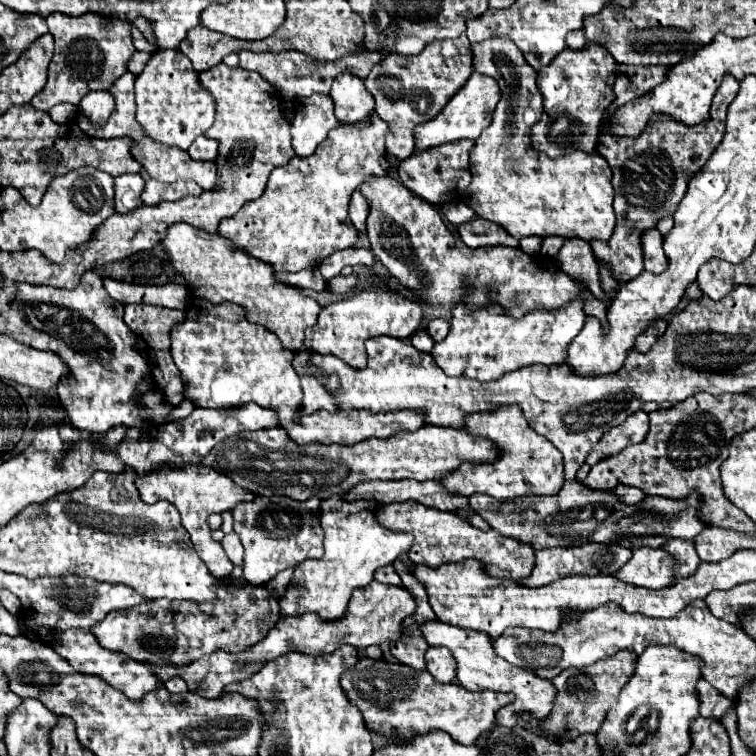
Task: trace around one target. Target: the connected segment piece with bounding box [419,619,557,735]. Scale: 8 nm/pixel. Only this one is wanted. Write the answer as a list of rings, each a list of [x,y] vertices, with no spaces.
[[[425,621],[419,625],[425,641],[431,645],[431,647],[445,647],[453,653],[455,661],[457,661],[457,681],[459,685],[463,685],[465,689],[469,691],[479,691],[479,689],[493,689],[493,691],[503,691],[503,693],[513,693],[515,695],[515,705],[507,705],[499,711],[497,715],[497,725],[503,725],[503,727],[515,727],[515,725],[523,725],[525,729],[541,735],[541,731],[537,731],[535,727],[529,727],[525,725],[517,713],[521,711],[529,711],[535,719],[543,719],[551,713],[553,709],[553,703],[555,703],[555,695],[557,695],[557,689],[553,687],[551,681],[547,679],[541,679],[537,677],[533,671],[525,671],[517,665],[511,665],[509,661],[501,659],[493,645],[491,645],[491,639],[489,635],[477,631],[473,633],[473,629],[461,629],[461,627],[455,627],[455,625],[445,625],[443,621]]]

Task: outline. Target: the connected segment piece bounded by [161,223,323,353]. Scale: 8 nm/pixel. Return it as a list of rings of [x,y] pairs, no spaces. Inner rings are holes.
[[[187,223],[171,225],[165,231],[161,245],[169,253],[169,263],[173,269],[187,281],[193,297],[207,299],[211,303],[237,303],[245,307],[249,321],[275,333],[285,349],[295,353],[303,347],[303,333],[307,327],[317,323],[317,315],[323,307],[313,297],[303,295],[301,289],[281,283],[271,265],[249,257],[245,251],[233,247],[229,239],[199,231]]]

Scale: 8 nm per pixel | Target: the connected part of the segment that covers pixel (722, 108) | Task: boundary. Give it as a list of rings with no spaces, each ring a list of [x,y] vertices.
[[[725,75],[721,81],[709,111],[709,121],[701,125],[681,125],[681,121],[669,121],[669,117],[651,117],[649,129],[641,137],[609,137],[609,133],[599,135],[597,151],[607,159],[613,169],[613,189],[615,189],[615,213],[617,225],[613,237],[605,241],[591,241],[597,261],[611,265],[615,277],[625,283],[643,271],[643,249],[641,233],[645,229],[655,229],[657,221],[671,215],[685,195],[691,177],[709,161],[711,153],[723,139],[727,105],[737,95],[739,83]]]

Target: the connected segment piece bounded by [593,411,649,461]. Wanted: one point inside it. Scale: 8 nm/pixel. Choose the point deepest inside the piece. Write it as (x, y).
(633, 430)

